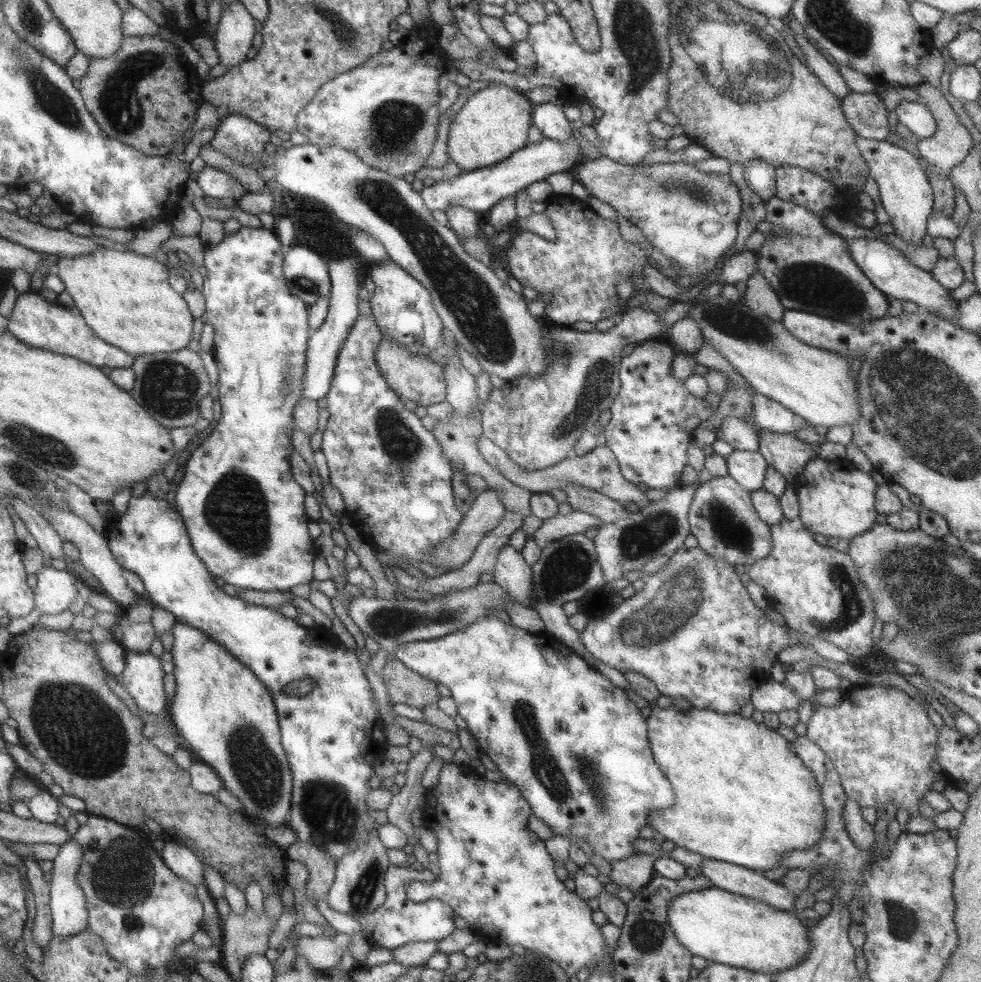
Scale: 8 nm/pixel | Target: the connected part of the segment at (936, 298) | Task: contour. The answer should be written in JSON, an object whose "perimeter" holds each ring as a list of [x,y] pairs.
{"perimeter":[[[868,237],[845,241],[847,241],[847,251],[849,251],[855,265],[863,271],[871,284],[883,292],[884,295],[889,294],[889,296],[899,300],[914,302],[919,308],[923,307],[930,313],[937,312],[937,314],[941,314],[942,319],[955,316],[959,301],[953,300],[949,295],[950,290],[937,283],[929,272],[910,264],[900,250],[883,241]]]}

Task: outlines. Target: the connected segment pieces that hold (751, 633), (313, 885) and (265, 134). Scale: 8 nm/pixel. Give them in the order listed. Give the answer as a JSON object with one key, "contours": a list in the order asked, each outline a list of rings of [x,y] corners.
{"contours":[[[[685,547],[678,548],[669,556],[668,562],[658,572],[645,575],[643,579],[645,587],[643,590],[637,590],[631,598],[624,599],[621,604],[615,605],[613,610],[604,616],[600,618],[593,617],[589,620],[585,628],[580,632],[581,643],[583,643],[585,650],[597,661],[603,662],[603,664],[609,665],[622,673],[631,671],[645,676],[645,678],[653,682],[661,695],[669,696],[669,698],[675,700],[677,698],[685,698],[695,708],[713,710],[721,715],[739,713],[742,706],[749,702],[749,696],[751,696],[753,688],[757,688],[759,684],[772,679],[769,670],[771,670],[773,662],[778,661],[778,652],[799,642],[797,642],[797,639],[791,638],[789,633],[787,633],[788,625],[769,621],[762,611],[753,604],[736,571],[723,559],[715,559],[699,547],[690,549],[685,549]]],[[[299,840],[291,843],[284,852],[289,860],[296,860],[307,867],[309,878],[305,882],[305,895],[310,904],[316,904],[319,898],[326,898],[336,872],[331,855],[313,844]]],[[[239,114],[225,116],[217,126],[209,146],[236,163],[251,166],[257,155],[263,155],[265,142],[269,142],[270,133],[263,126]]]]}

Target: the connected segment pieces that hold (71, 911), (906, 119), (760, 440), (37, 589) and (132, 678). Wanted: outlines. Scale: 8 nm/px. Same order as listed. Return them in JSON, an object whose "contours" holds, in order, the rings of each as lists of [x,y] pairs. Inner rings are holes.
{"contours":[[[[70,837],[67,842],[59,846],[58,853],[52,860],[52,869],[49,871],[51,874],[51,880],[49,880],[51,935],[59,941],[74,936],[87,926],[88,912],[85,908],[85,896],[75,880],[79,871],[79,863],[81,863],[81,846]]],[[[901,101],[892,112],[897,115],[897,121],[907,127],[917,140],[929,138],[935,133],[935,118],[923,102]]],[[[755,430],[757,450],[768,466],[779,472],[786,483],[792,483],[803,471],[807,461],[814,458],[809,444],[791,434]]],[[[51,563],[43,566],[36,575],[36,585],[32,590],[34,608],[42,614],[59,614],[67,610],[69,603],[73,601],[77,590],[75,589],[74,576],[61,565]]],[[[126,651],[125,668],[118,679],[137,708],[156,715],[168,706],[163,692],[163,675],[159,657],[149,651]]]]}

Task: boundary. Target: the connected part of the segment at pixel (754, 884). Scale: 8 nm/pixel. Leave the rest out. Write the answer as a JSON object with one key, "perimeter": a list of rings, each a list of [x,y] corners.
{"perimeter":[[[703,858],[700,872],[708,878],[713,887],[727,892],[735,892],[747,898],[755,898],[775,908],[785,910],[795,908],[797,894],[786,889],[781,882],[773,882],[763,876],[763,871],[755,871],[723,860]]]}

